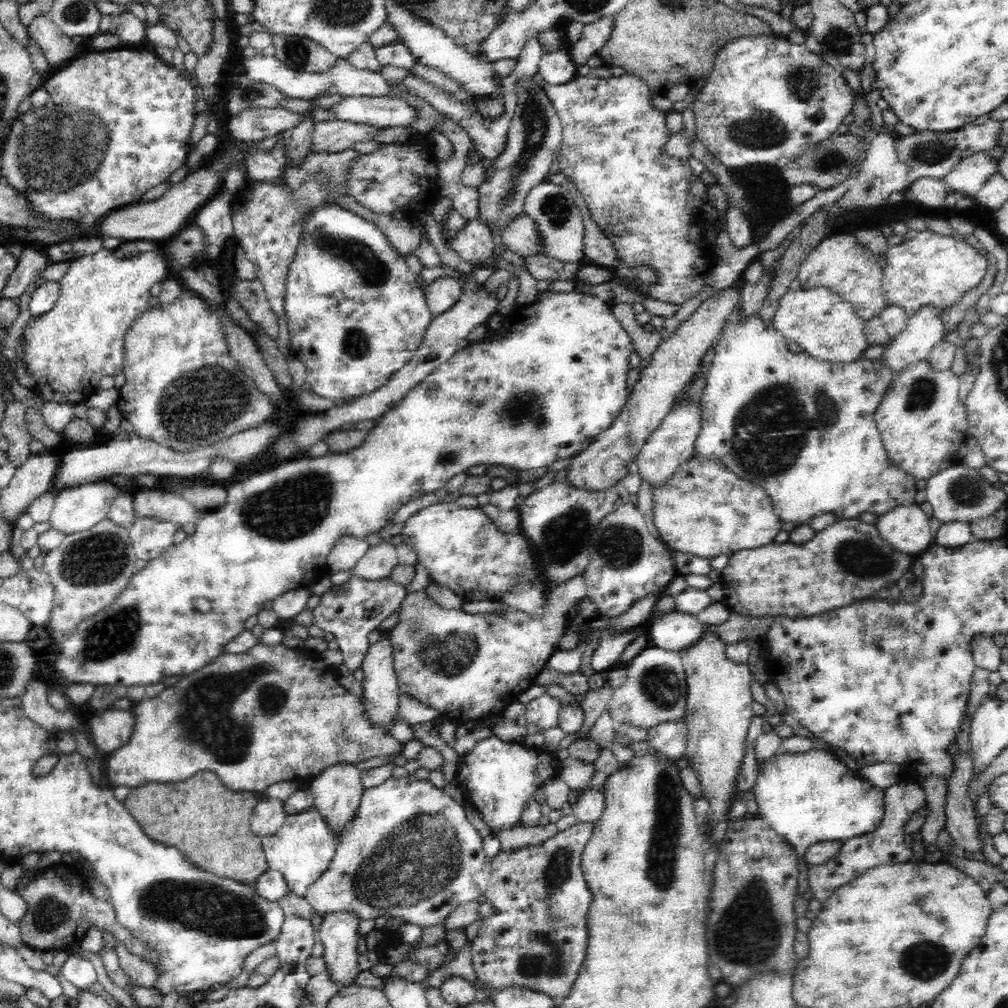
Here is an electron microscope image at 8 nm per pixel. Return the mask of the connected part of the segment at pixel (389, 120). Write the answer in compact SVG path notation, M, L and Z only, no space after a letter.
M344 96L344 99L328 110L333 112L336 120L377 129L412 129L413 122L416 122L416 108L396 96Z

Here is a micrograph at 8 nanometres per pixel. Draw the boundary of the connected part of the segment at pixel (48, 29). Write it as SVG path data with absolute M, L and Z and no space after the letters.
M49 14L37 16L27 28L36 44L42 47L49 68L56 70L79 58L83 48L66 36Z

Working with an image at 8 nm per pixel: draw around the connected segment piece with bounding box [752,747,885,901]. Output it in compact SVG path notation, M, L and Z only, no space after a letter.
M814 747L808 752L796 752L796 754L780 752L757 766L757 779L752 791L758 803L759 815L770 824L772 831L798 851L800 866L798 894L808 901L813 898L813 894L808 886L808 865L804 860L806 850L818 842L846 841L856 836L869 834L880 826L885 816L883 789L874 786L868 779L860 775L858 770L852 770L846 765L834 758L830 752Z

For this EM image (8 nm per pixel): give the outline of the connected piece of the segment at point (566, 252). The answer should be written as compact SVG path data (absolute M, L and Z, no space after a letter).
M547 181L536 184L528 192L524 208L524 212L534 220L539 235L543 238L540 241L540 253L562 262L578 262L582 265L584 259L584 232L586 232L584 218L566 186L552 184Z

